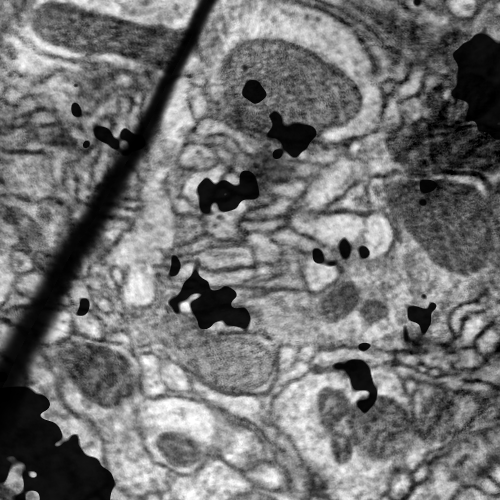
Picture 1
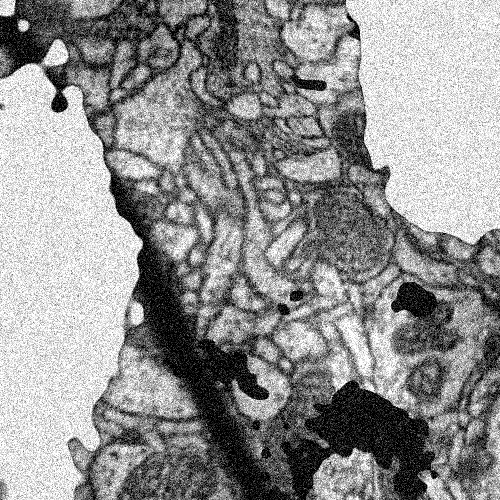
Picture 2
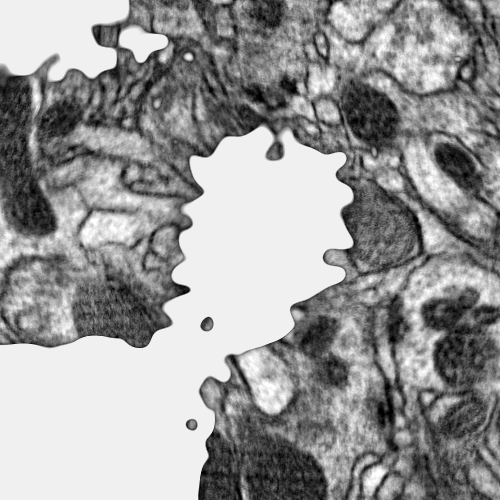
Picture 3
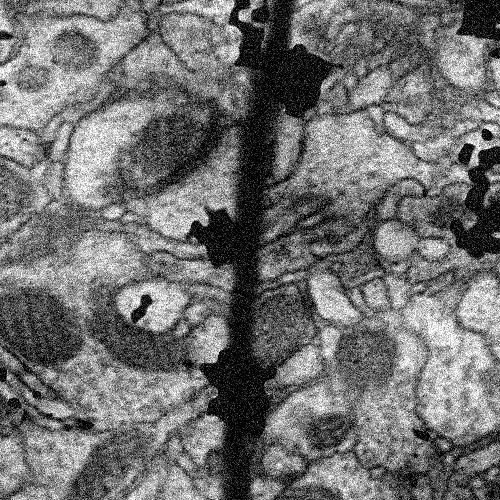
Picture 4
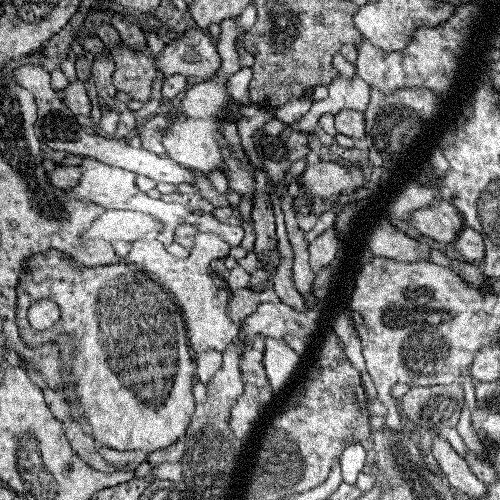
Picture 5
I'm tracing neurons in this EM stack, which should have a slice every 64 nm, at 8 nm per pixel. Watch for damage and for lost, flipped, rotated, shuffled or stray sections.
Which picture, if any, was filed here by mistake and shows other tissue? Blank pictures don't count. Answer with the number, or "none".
none

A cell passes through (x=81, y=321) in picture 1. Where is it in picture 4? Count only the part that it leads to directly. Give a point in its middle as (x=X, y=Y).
(x=375, y=295)

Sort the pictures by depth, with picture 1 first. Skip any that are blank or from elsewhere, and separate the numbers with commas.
1, 3, 5, 2, 4

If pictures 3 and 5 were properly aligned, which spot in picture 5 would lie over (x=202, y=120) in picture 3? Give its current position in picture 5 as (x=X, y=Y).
(x=213, y=147)

